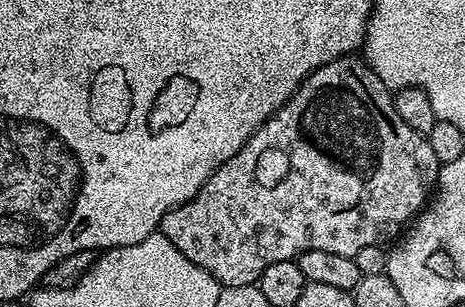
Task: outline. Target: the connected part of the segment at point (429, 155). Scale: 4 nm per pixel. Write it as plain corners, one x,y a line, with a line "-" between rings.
361,57
337,58
316,68
316,72
306,77
287,102
275,114
270,115
270,119
243,144
240,152
215,168
210,179
192,200
188,200
183,206
173,206
162,218
160,233
172,240
172,244
176,244
176,248
180,248
180,252
184,252
188,260
207,270
222,287
253,286
264,268
268,268
268,264
297,259
298,255
309,250
336,252
339,256
353,258
368,245
381,246
397,239
407,223
427,205
435,189
439,169
440,164
436,160
436,152
432,152
429,137
417,134
412,128
408,128
408,124
404,124
400,112
396,112
394,107
394,94
386,87
384,80
380,80
380,76
376,76
376,72
372,72
372,68

